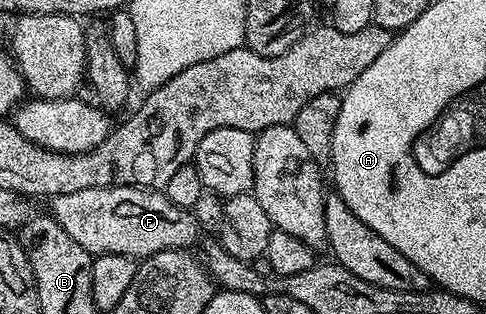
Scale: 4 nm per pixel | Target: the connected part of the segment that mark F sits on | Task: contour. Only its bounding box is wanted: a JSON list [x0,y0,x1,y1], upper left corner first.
[50,187,199,261]

